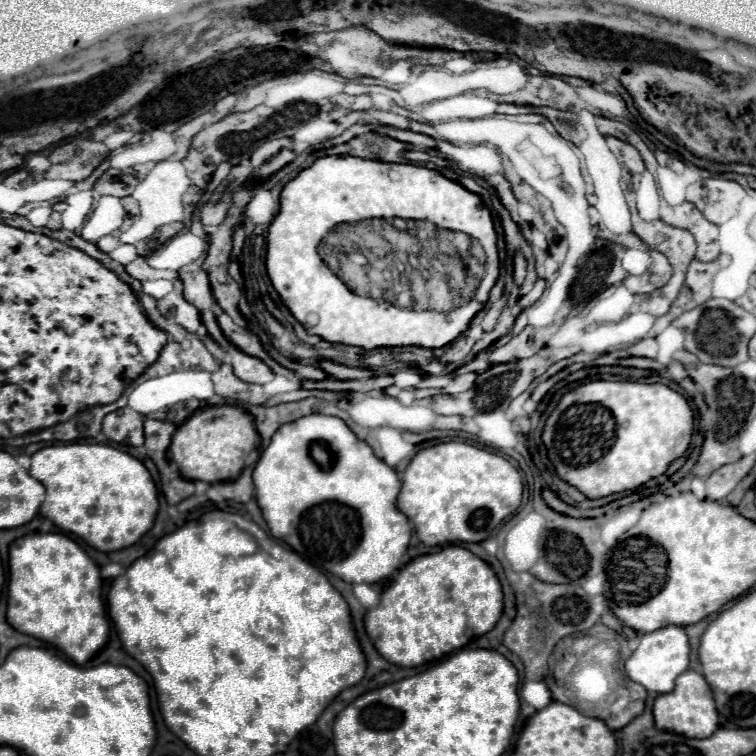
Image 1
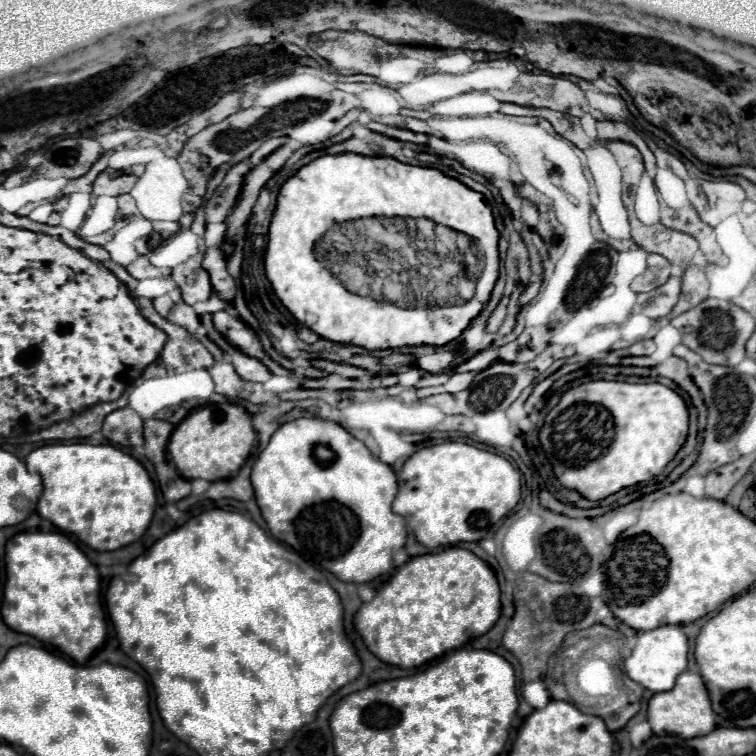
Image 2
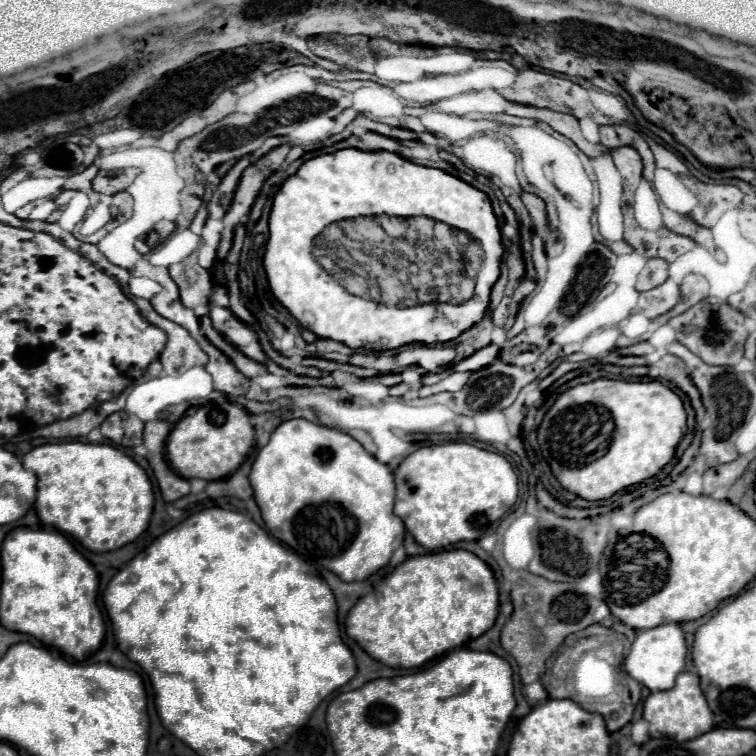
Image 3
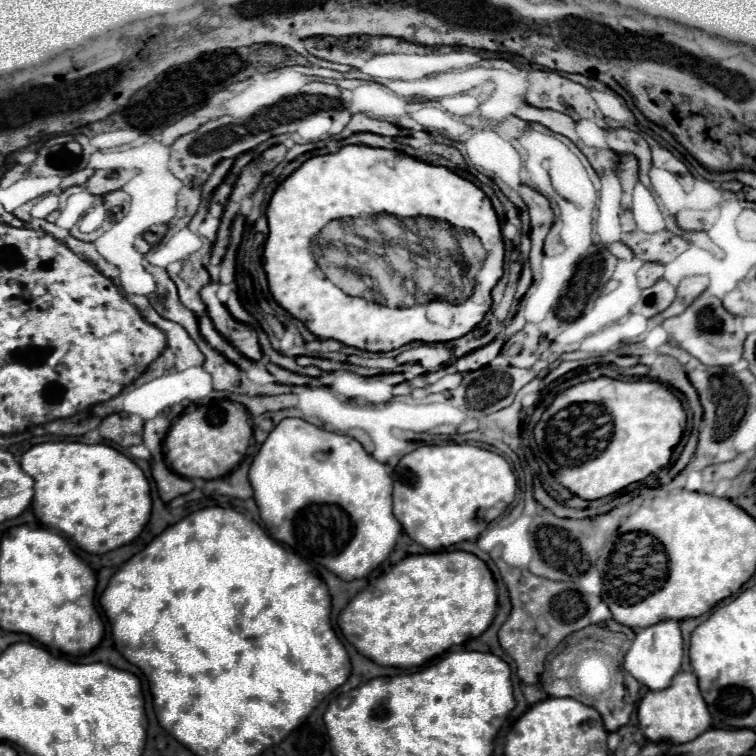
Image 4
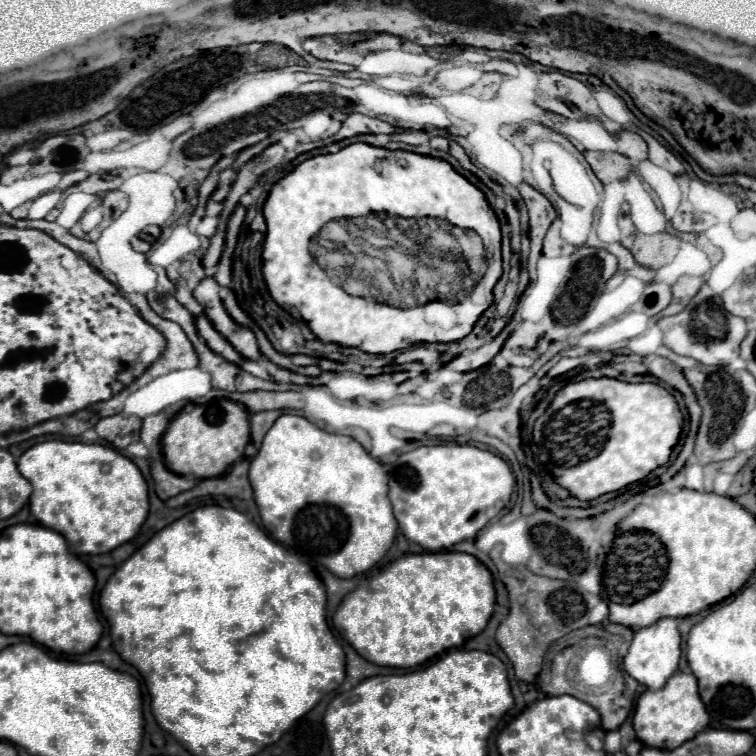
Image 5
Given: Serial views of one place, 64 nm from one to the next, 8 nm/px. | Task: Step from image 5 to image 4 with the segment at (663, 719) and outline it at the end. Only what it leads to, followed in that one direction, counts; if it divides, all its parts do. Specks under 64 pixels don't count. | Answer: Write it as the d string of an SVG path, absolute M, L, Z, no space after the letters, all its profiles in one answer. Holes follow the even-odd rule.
M678 672L668 688L648 692L638 706L638 728L650 742L670 740L674 744L684 744L684 740L694 740L700 736L700 732L706 732L710 722L710 712L704 704L704 698L700 696L698 680L692 672Z

